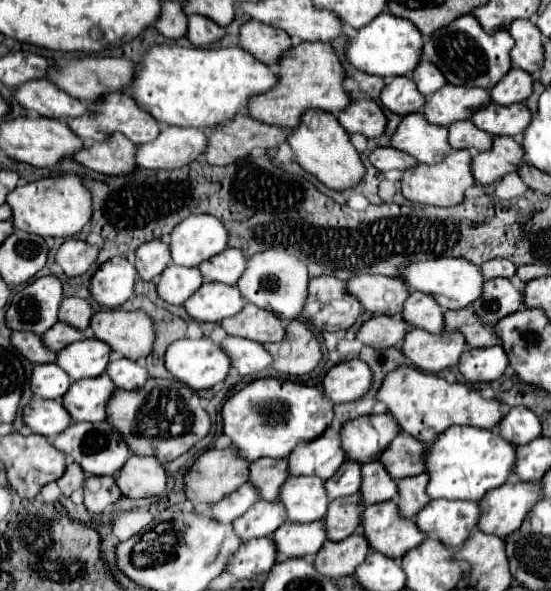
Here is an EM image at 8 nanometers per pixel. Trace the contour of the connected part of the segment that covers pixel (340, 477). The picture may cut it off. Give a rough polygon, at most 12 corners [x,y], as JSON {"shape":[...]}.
{"shape":[[343,463],[325,481],[329,501],[359,491],[359,463]]}

